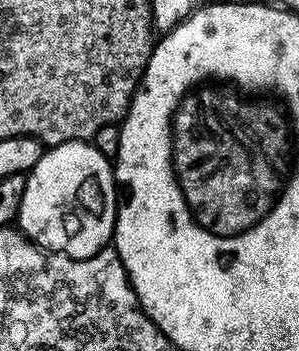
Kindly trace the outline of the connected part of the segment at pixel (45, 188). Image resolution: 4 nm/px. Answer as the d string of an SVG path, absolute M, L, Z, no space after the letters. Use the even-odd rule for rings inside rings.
M69 140L67 144L56 144L43 151L40 162L30 169L16 224L26 239L34 241L47 252L62 252L72 258L88 258L111 243L115 215L116 185L111 161L99 154L93 143Z

